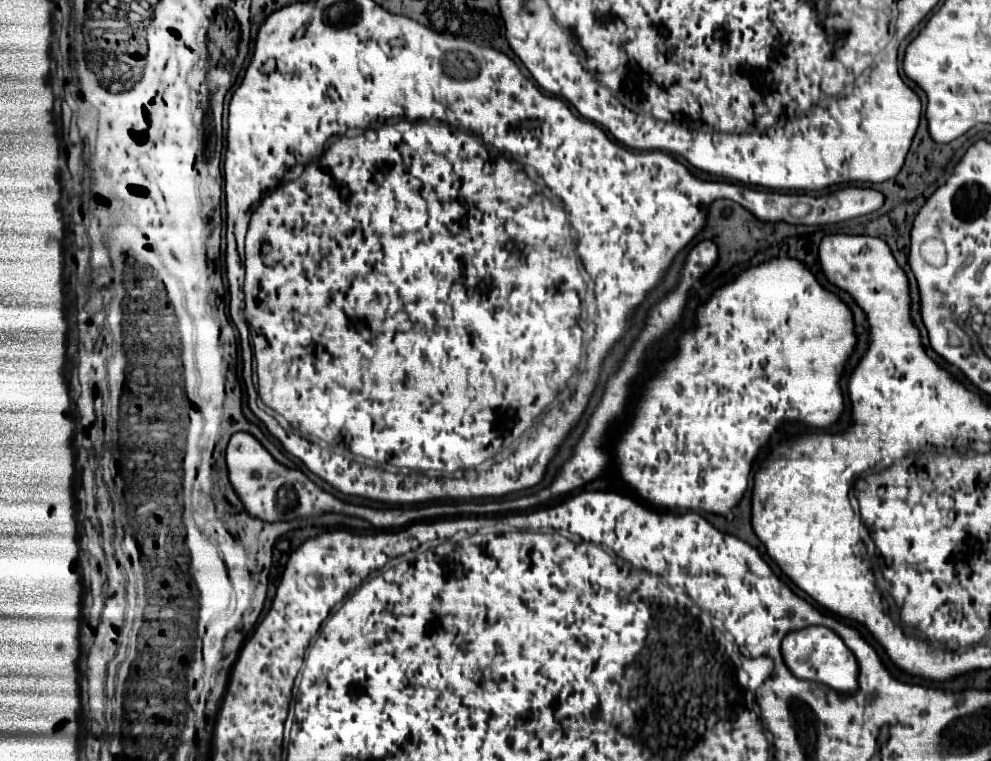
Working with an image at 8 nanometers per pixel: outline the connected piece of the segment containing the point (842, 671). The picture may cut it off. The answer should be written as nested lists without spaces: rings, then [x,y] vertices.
[[[812,625],[800,631],[788,633],[782,641],[782,657],[786,667],[792,671],[794,677],[804,681],[814,681],[834,689],[836,693],[856,693],[858,691],[858,661],[854,653],[844,645],[842,637],[828,627]]]

